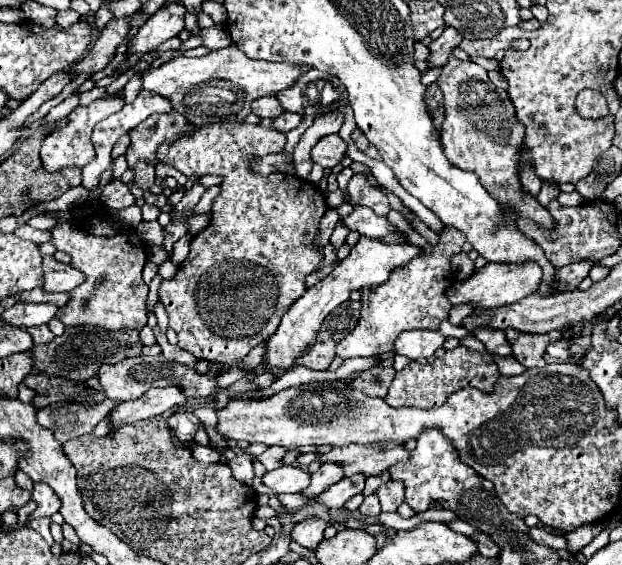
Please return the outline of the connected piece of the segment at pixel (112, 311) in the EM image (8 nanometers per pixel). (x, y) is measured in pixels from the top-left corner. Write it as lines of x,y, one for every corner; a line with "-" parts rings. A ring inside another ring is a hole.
50,212
50,216
60,218
58,226
52,230
52,244
72,256
70,266
80,268
80,272
86,274
86,282
72,290
72,300
68,306
60,308
56,316
66,326
92,324
106,330
140,330
146,326
148,286
142,280
142,268
148,260
148,254
144,242
140,242
140,236
136,232
122,232
112,238
100,238
84,228
72,228
68,220
70,212
-
100,276
106,276
106,280
102,286
96,286

